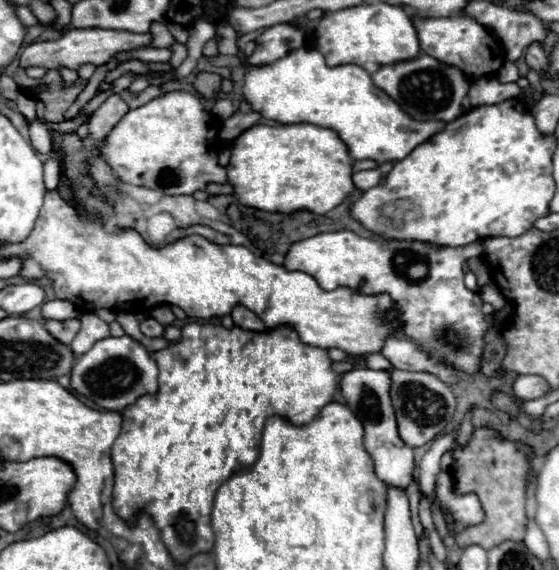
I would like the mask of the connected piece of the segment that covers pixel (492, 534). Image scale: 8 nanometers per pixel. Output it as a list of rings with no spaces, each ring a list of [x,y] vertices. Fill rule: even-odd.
[[[480,428],[474,432],[466,448],[454,448],[454,464],[450,472],[456,480],[456,490],[460,494],[476,492],[486,512],[486,520],[482,524],[470,526],[462,534],[456,534],[456,542],[460,548],[478,544],[488,550],[502,544],[504,540],[522,540],[522,530],[526,528],[524,504],[528,472],[528,460],[522,444],[508,440],[500,442],[494,430]]]

